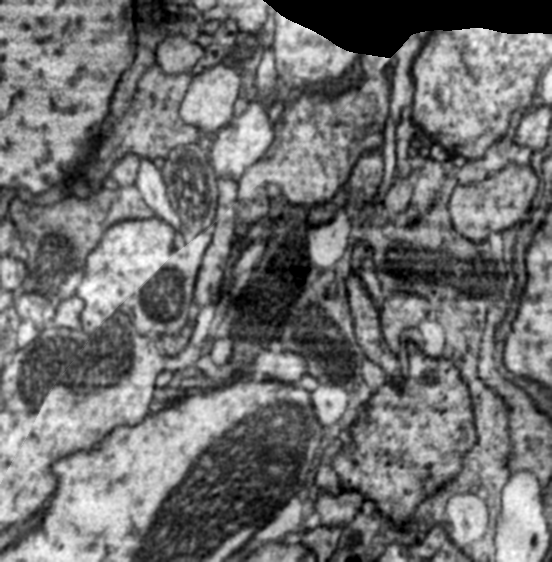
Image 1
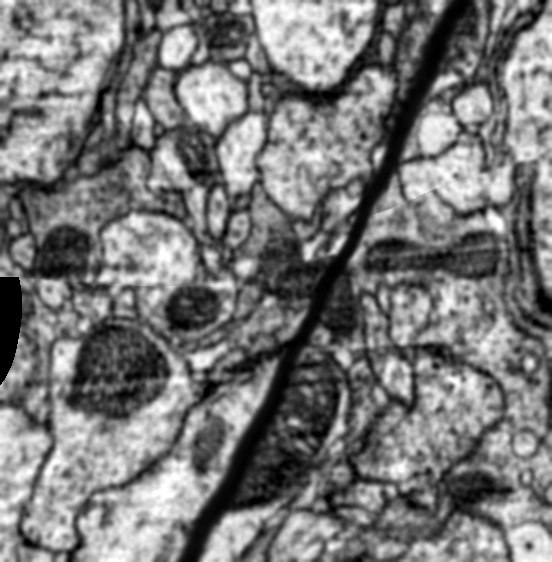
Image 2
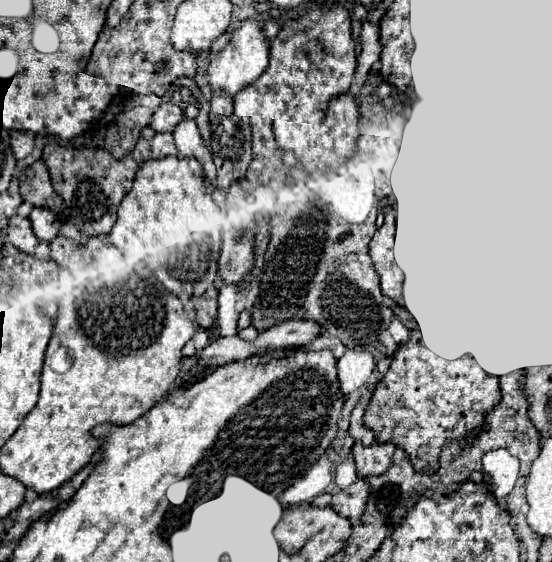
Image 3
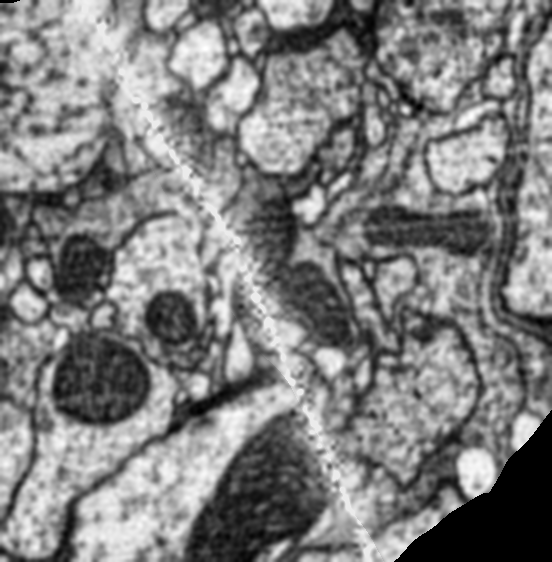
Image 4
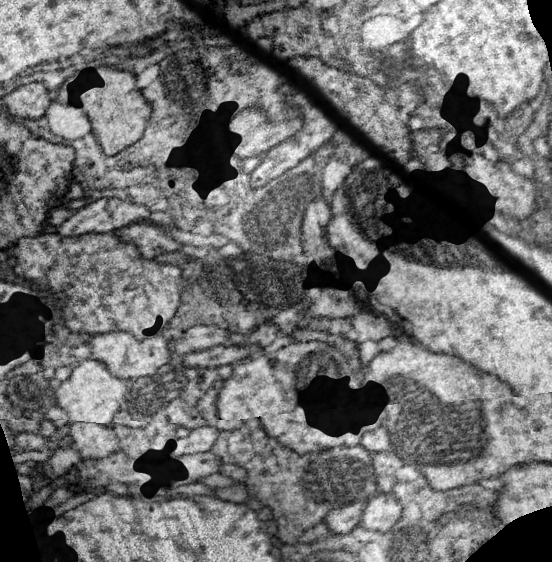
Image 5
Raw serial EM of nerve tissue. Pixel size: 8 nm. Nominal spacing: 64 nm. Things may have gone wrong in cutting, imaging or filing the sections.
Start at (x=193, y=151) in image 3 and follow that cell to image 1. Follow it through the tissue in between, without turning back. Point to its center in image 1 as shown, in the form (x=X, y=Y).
(x=148, y=180)

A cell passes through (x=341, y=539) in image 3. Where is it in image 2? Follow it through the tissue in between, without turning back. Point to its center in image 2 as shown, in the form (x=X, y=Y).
(x=301, y=541)

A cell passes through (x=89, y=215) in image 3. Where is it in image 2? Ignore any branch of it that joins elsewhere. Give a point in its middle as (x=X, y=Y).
(x=65, y=223)

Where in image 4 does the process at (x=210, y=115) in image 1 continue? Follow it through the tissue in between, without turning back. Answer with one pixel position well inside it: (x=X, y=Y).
(x=200, y=57)

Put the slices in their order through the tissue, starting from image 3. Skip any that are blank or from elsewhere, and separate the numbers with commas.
3, 1, 4, 5, 2

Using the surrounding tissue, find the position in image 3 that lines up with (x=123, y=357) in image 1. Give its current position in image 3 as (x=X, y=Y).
(x=152, y=321)

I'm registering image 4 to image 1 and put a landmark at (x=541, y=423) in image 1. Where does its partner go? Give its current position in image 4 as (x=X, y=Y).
(x=539, y=365)

